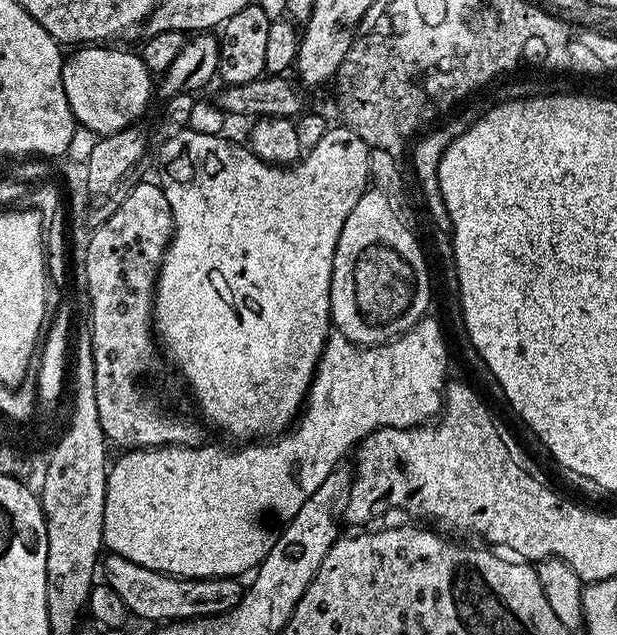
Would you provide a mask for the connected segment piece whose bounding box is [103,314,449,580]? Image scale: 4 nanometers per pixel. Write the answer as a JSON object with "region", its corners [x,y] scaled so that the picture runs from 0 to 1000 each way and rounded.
{"region":[[[695,494],[679,504],[673,513],[655,523],[643,535],[632,535],[626,542],[608,545],[585,545],[567,539],[549,526],[533,528],[525,537],[525,550],[519,569],[512,573],[512,591],[506,595],[506,609],[499,613],[496,641],[485,650],[472,677],[449,685],[439,696],[402,696],[381,712],[376,706],[355,706],[342,696],[316,706],[300,706],[297,699],[269,699],[263,706],[217,706],[203,710],[188,726],[180,726],[173,739],[173,762],[170,765],[170,825],[167,861],[177,871],[211,879],[211,885],[224,885],[224,891],[237,891],[243,898],[267,901],[272,907],[300,907],[310,913],[321,910],[347,910],[348,907],[394,909],[394,901],[407,902],[420,894],[423,885],[438,872],[444,854],[454,844],[454,836],[483,809],[489,791],[528,759],[528,753],[553,729],[558,717],[569,713],[590,688],[609,679],[611,674],[671,674],[692,668],[712,655],[720,639],[720,613],[726,592],[726,542],[720,537],[720,523],[713,510]]]}

